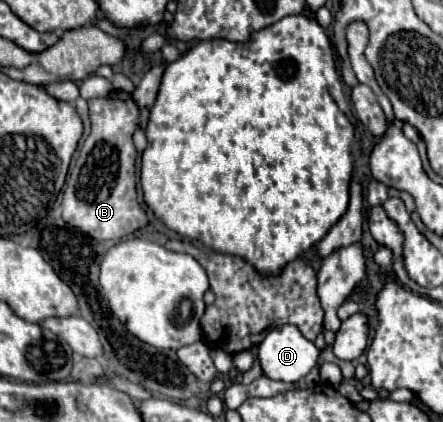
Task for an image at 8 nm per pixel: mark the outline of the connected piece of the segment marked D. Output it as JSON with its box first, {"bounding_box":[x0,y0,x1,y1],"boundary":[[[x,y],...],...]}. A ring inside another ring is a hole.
{"bounding_box":[259,325,321,381],"boundary":[[[281,325],[265,335],[259,343],[259,361],[263,367],[263,375],[275,381],[299,381],[319,363],[321,349],[303,337],[303,333],[295,325]]]}

